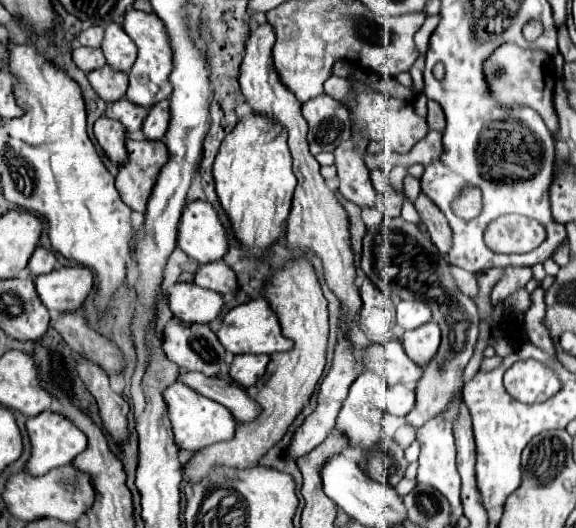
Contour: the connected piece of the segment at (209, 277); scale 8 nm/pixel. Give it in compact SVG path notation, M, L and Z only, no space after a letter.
M220 260L210 262L210 264L202 264L194 274L194 282L198 286L214 290L218 294L228 294L228 292L234 292L238 288L234 272Z

